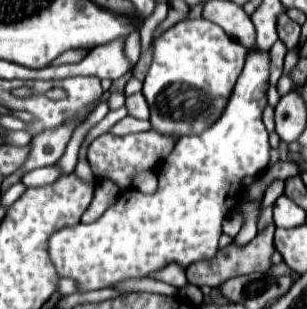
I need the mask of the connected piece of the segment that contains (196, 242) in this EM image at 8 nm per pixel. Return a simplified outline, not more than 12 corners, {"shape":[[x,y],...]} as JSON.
{"shape":[[270,53],[124,191],[50,257],[80,291],[214,257],[240,179],[268,167]]}

